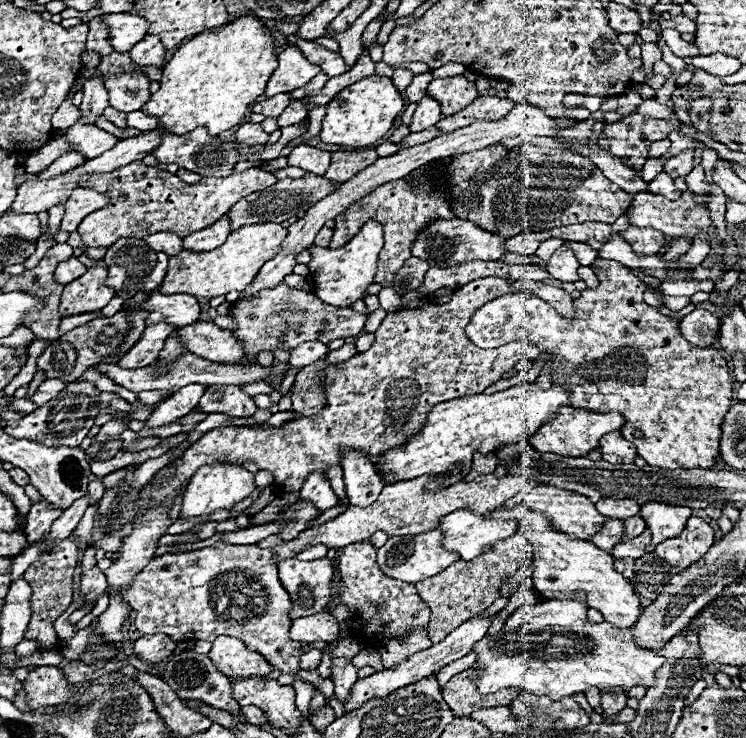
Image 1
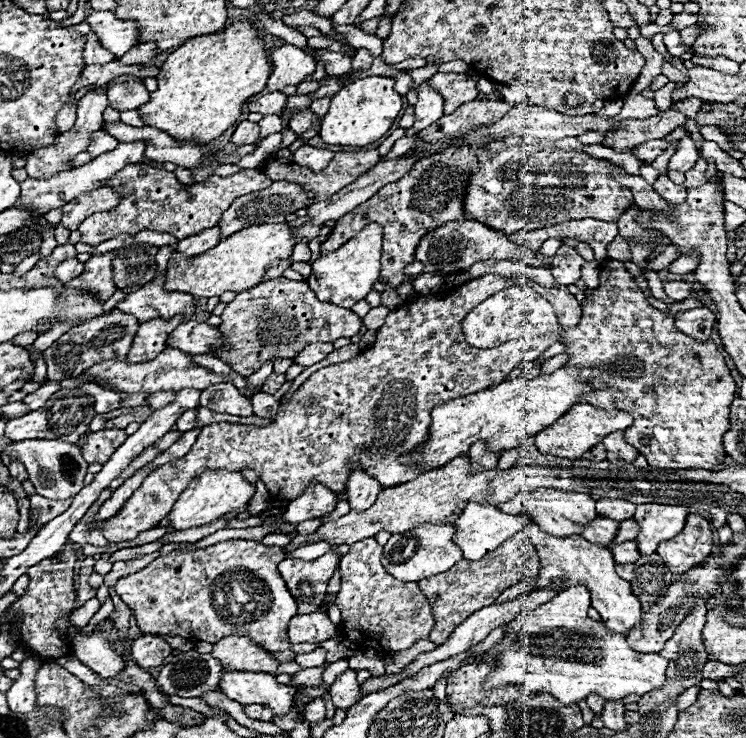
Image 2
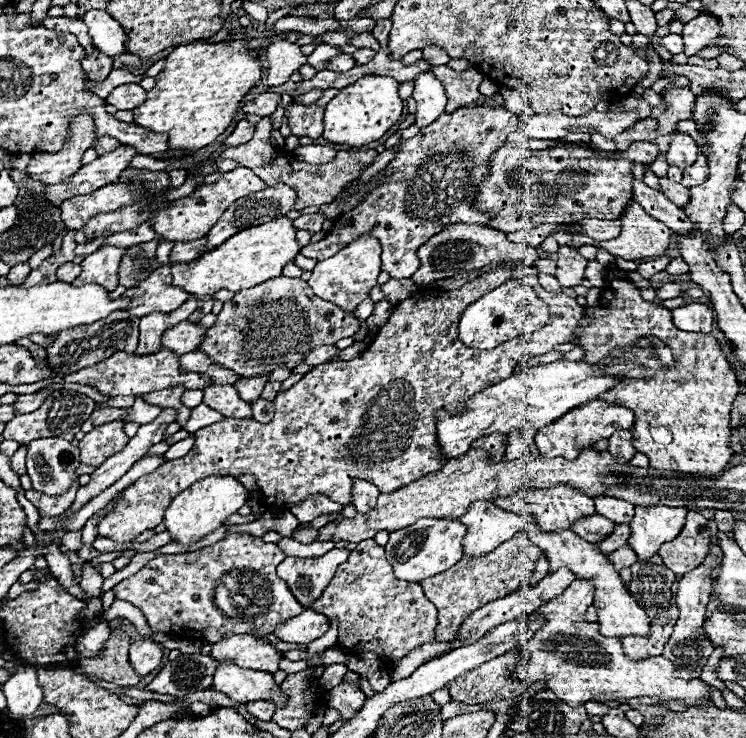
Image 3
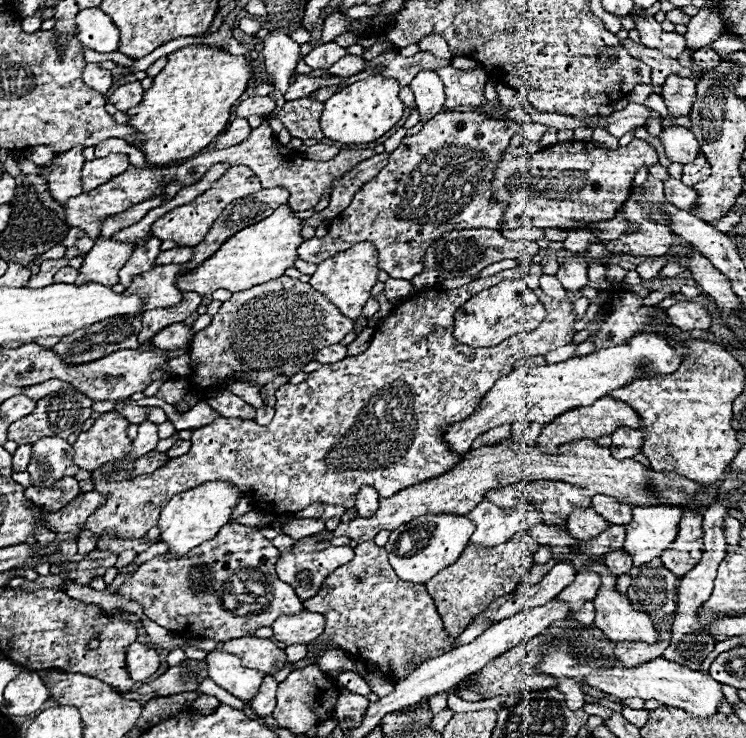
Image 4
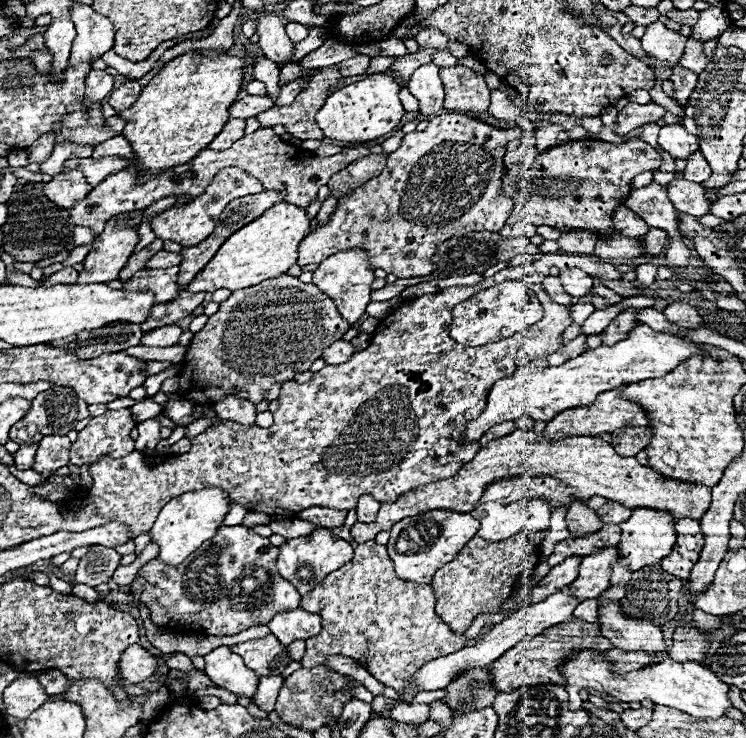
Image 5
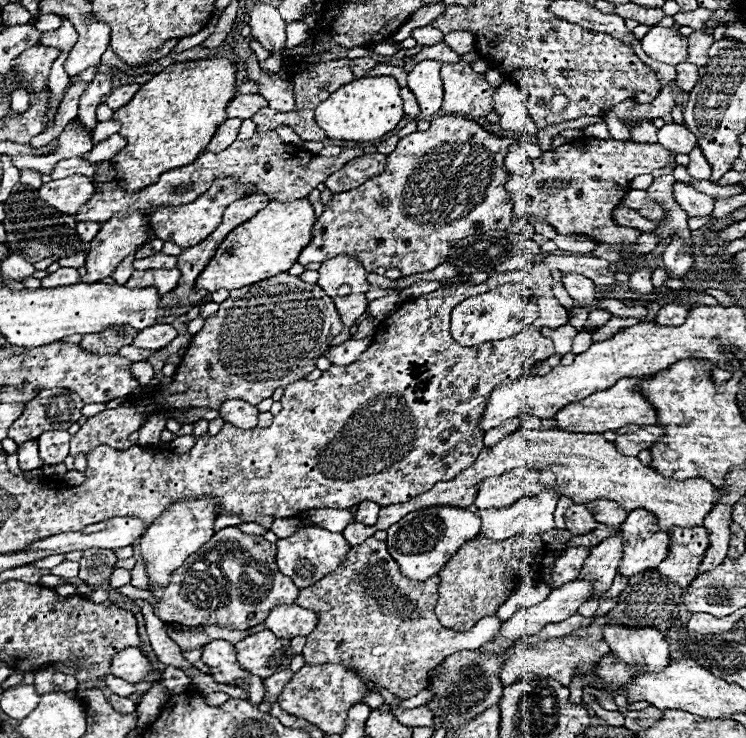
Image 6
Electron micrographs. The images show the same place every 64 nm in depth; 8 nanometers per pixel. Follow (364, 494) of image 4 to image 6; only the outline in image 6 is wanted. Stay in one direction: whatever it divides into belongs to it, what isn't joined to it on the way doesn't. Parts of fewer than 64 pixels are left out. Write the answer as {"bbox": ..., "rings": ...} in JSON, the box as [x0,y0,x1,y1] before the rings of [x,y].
{"bbox":[356,500,380,526],"rings":[[[364,500],[364,502],[360,502],[360,506],[358,506],[358,512],[356,512],[356,522],[362,522],[362,524],[366,524],[366,526],[372,526],[372,524],[376,524],[378,510],[380,510],[380,506],[378,506],[376,502],[370,502],[370,500]]]}

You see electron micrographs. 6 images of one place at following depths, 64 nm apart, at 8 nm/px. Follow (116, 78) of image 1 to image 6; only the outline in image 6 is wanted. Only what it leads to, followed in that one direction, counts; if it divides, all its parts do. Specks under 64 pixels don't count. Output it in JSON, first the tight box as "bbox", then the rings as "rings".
{"bbox":[106,84,140,110],"rings":[[[124,84],[120,88],[116,88],[108,98],[106,98],[106,104],[112,108],[112,110],[118,110],[122,106],[126,106],[134,94],[140,90],[140,84]]]}

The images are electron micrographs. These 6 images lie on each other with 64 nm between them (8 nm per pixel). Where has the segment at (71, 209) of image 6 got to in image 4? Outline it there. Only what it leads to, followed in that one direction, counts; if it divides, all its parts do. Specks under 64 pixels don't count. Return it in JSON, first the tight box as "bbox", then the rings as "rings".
{"bbox":[40,146,84,204],"rings":[[[72,146],[70,150],[54,156],[44,166],[40,166],[40,172],[48,178],[50,194],[56,202],[64,204],[68,198],[82,194],[80,188],[80,170],[84,164],[82,156],[84,146]]]}

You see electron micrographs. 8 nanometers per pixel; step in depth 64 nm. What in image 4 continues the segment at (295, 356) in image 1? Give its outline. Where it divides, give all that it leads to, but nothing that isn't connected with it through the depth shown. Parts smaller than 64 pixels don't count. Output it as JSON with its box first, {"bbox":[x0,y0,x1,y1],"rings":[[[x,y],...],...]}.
{"bbox":[314,344,346,364],"rings":[[[332,344],[332,346],[326,346],[324,350],[320,350],[314,358],[314,362],[320,362],[320,364],[328,364],[328,362],[340,362],[346,358],[346,346],[342,344]]]}

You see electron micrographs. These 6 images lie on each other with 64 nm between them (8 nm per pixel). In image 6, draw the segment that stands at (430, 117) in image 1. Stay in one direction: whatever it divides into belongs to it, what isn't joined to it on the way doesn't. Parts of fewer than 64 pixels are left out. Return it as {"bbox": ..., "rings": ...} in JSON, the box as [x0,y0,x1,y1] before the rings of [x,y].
{"bbox":[408,60,442,116],"rings":[[[422,60],[408,74],[408,88],[416,96],[424,116],[432,116],[440,110],[442,104],[442,80],[440,80],[440,62]]]}

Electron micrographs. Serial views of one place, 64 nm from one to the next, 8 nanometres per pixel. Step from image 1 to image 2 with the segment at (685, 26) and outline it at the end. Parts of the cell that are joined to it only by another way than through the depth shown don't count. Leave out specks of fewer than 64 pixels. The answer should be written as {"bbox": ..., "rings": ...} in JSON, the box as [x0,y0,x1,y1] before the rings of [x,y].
{"bbox":[670,12,698,30],"rings":[[[680,12],[672,18],[670,26],[674,26],[676,30],[682,30],[684,26],[694,26],[698,22],[698,16],[696,14],[688,14],[688,12]]]}

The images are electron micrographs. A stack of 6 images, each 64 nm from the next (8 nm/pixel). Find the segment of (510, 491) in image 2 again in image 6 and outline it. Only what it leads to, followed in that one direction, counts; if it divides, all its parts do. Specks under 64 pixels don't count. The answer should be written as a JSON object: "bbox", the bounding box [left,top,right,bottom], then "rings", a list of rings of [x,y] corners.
{"bbox":[342,428,716,546],"rings":[[[520,428],[508,438],[502,438],[498,444],[484,448],[474,466],[462,470],[456,478],[448,482],[436,482],[432,490],[410,498],[404,504],[384,506],[380,510],[376,526],[364,526],[360,522],[352,522],[342,532],[350,546],[358,546],[364,538],[374,536],[376,530],[388,530],[388,526],[396,524],[404,514],[412,510],[428,508],[428,506],[456,506],[456,508],[470,508],[478,494],[478,484],[490,476],[500,476],[512,472],[516,468],[530,468],[530,470],[550,470],[556,474],[556,480],[570,490],[570,498],[580,504],[588,504],[596,498],[608,498],[624,506],[628,512],[636,508],[646,508],[658,516],[658,524],[662,530],[670,530],[674,526],[702,526],[702,520],[708,516],[716,502],[716,488],[702,478],[696,480],[672,480],[658,474],[654,468],[644,466],[636,456],[624,456],[616,452],[614,442],[606,442],[602,434],[584,434],[584,432],[566,432],[566,430],[526,430]]]}

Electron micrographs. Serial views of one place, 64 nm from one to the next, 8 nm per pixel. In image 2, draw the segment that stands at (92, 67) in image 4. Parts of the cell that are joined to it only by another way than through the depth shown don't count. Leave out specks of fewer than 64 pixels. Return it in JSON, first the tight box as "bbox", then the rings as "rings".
{"bbox":[84,32,114,64],"rings":[[[90,32],[90,34],[88,34],[88,40],[86,40],[84,62],[86,62],[86,64],[108,64],[108,62],[112,62],[112,60],[114,60],[114,54],[108,52],[108,50],[100,44],[100,40],[98,40],[98,36],[96,36],[94,32]]]}

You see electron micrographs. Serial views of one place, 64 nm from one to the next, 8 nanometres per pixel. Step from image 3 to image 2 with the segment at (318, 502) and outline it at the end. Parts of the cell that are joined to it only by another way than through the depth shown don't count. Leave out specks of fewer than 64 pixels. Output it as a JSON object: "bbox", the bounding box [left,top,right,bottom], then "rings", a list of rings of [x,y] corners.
{"bbox":[280,482,336,524],"rings":[[[314,482],[296,502],[288,504],[288,512],[282,516],[280,522],[290,522],[290,524],[300,524],[310,518],[320,518],[336,508],[336,494],[328,490],[326,486],[320,486]]]}

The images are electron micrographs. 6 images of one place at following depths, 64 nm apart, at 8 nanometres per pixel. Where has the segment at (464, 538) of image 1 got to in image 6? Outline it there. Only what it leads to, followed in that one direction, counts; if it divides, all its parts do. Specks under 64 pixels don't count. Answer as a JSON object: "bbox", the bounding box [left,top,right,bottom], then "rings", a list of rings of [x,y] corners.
{"bbox":[476,492,558,540],"rings":[[[542,492],[538,496],[526,496],[508,508],[476,510],[482,520],[482,534],[490,540],[506,540],[520,532],[542,534],[554,528],[554,506],[558,496],[554,492]]]}

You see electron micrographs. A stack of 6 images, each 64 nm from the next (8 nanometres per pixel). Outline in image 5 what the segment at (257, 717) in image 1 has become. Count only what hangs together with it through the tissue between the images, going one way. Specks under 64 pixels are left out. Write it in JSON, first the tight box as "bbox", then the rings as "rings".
{"bbox":[254,676,284,712],"rings":[[[262,676],[260,678],[260,684],[258,684],[258,690],[254,694],[254,702],[260,710],[264,712],[272,712],[274,710],[274,704],[276,704],[276,698],[278,698],[278,690],[282,686],[284,678],[280,676]]]}

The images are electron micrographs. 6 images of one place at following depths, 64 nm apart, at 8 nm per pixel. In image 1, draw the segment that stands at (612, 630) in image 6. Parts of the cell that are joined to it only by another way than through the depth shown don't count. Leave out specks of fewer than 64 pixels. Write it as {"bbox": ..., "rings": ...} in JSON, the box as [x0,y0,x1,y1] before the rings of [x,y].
{"bbox":[488,506,640,628],"rings":[[[526,506],[514,508],[496,508],[488,512],[488,518],[496,520],[516,520],[516,532],[528,534],[528,540],[534,544],[534,556],[538,564],[536,574],[536,590],[548,598],[572,598],[574,592],[582,592],[586,606],[598,610],[606,622],[612,622],[616,628],[630,628],[640,616],[640,602],[634,594],[632,584],[614,570],[614,558],[596,548],[592,542],[568,538],[564,532],[554,530],[546,518],[546,514],[532,512]]]}

